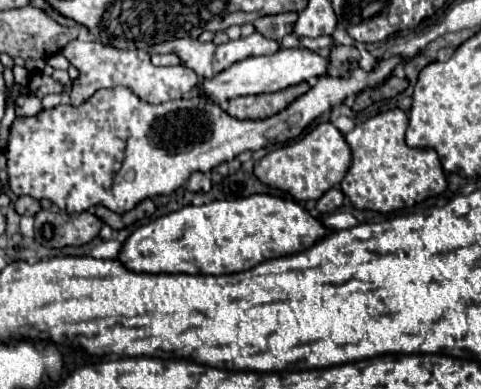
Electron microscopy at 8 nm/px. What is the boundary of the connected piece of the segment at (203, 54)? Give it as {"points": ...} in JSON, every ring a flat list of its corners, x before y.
{"points":[[185,37,185,39,173,39,159,43,151,49,153,53,175,53,181,63,189,69,193,69,199,77,211,79,213,69,211,69,211,59,215,53,215,43,201,43,199,39]]}

